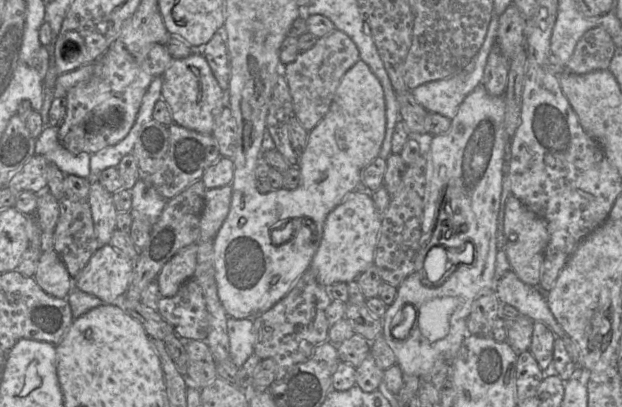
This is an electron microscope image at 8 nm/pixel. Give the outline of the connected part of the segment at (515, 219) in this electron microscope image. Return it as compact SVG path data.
M509 195L504 211L503 251L506 254L511 270L525 284L538 287L543 264L544 251L549 240L547 223L515 196Z

